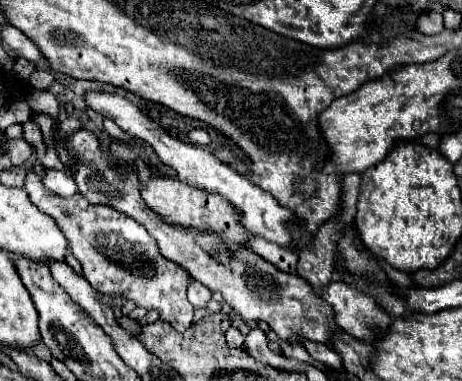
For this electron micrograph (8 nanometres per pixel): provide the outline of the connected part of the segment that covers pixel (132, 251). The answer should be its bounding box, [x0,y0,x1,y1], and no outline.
[24,172,194,332]

